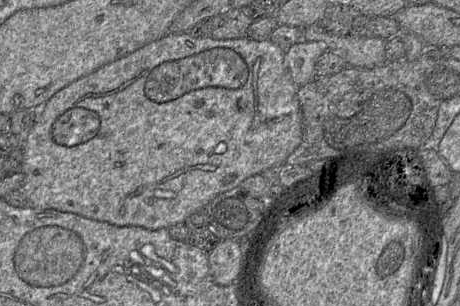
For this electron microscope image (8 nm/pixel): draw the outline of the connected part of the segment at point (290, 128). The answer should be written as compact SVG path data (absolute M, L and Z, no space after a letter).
M188 32L168 33L65 86L45 103L37 122L21 140L23 159L20 169L24 173L22 190L31 208L55 209L116 226L157 230L184 221L217 195L238 187L246 178L273 166L283 165L302 141L302 113L298 100L300 86L291 77L286 50L271 40L256 41L247 36L214 39L195 37Z

